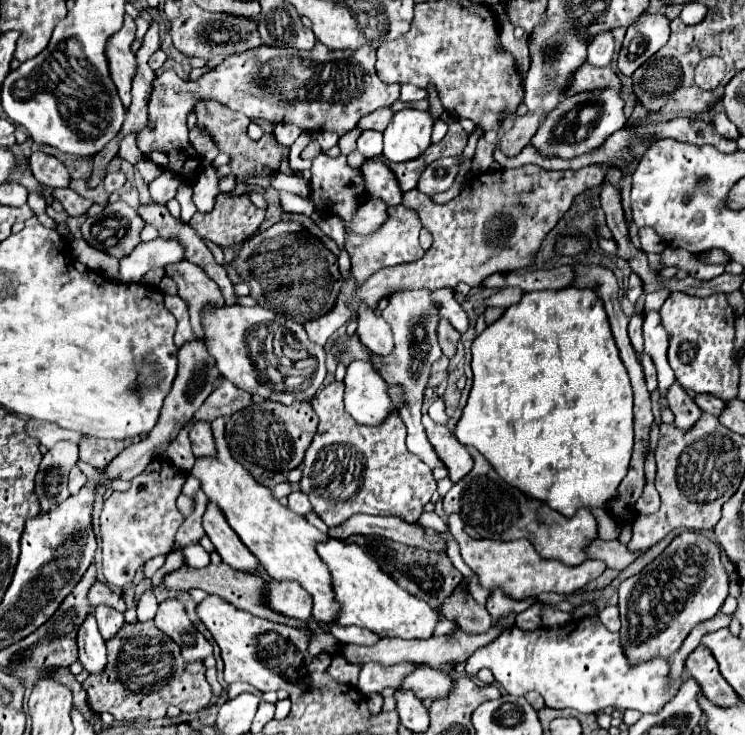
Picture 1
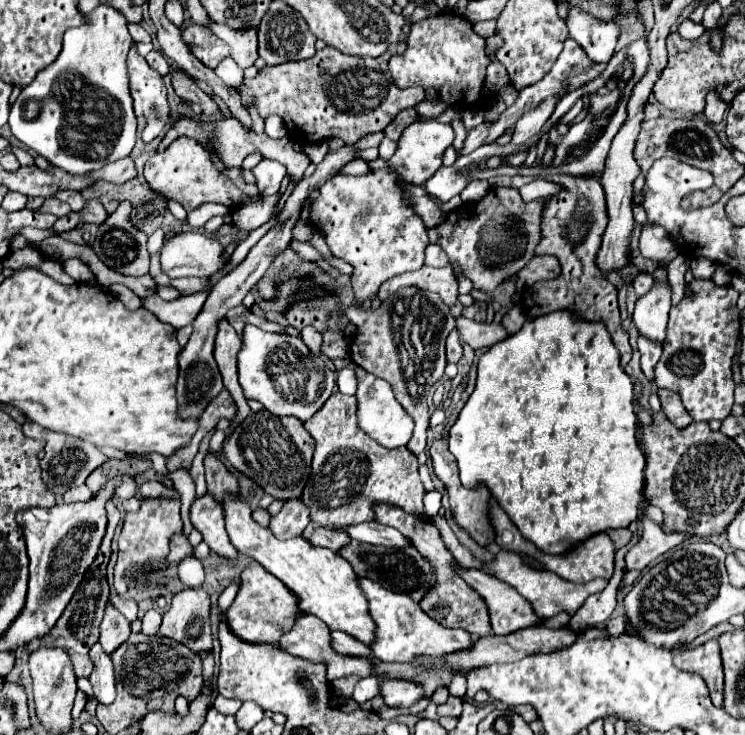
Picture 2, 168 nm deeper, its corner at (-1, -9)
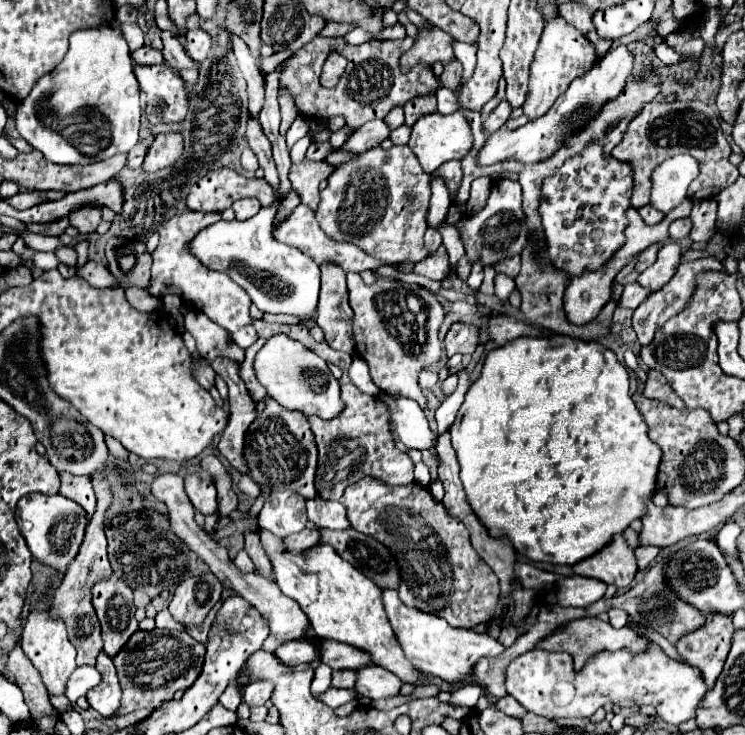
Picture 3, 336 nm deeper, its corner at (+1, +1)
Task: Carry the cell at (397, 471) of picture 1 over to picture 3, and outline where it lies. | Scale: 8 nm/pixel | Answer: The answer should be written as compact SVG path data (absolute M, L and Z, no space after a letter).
M344 384L340 388L342 402L346 408L334 420L322 420L310 416L310 428L316 436L318 446L318 468L316 468L316 492L322 500L342 500L346 486L358 482L364 476L374 476L386 484L412 484L414 482L414 462L410 456L396 448L390 434L388 412L380 400L360 392L354 384Z

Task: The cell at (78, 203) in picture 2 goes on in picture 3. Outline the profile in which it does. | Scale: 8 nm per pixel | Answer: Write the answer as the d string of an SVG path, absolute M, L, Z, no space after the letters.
M78 208L78 212L70 212L70 224L78 228L80 234L94 232L98 222L102 220L100 208Z

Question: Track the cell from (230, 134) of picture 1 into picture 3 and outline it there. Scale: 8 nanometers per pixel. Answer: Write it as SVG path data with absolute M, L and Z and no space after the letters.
M162 32L162 42L164 42L164 48L162 48L164 60L172 70L178 72L184 68L196 68L198 66L198 64L194 64L194 60L190 60L190 56L186 56L184 46L170 32Z

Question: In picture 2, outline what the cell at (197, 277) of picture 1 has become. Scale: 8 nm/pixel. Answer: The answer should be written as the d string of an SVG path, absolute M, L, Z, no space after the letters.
M228 320L220 322L220 330L216 336L216 346L214 346L214 358L218 362L222 380L224 380L224 388L228 388L228 392L232 394L232 400L236 402L236 416L232 418L232 426L230 430L234 430L248 414L250 414L250 406L248 400L242 392L242 386L238 382L238 352L240 352L242 344L240 338L236 334L236 330L228 324Z

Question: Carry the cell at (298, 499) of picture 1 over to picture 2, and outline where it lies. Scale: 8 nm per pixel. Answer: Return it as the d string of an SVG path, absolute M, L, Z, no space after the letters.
M288 500L284 502L282 510L270 518L268 530L282 540L290 540L302 536L304 528L310 522L310 510L304 506L302 500Z

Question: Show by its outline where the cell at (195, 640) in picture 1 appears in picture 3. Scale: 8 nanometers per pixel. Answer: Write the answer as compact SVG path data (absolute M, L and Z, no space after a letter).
M214 574L186 578L178 588L168 606L172 618L182 624L182 628L200 626L208 616L210 608L220 600L222 584Z

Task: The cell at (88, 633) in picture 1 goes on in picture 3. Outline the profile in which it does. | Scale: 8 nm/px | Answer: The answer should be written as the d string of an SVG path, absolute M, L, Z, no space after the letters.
M106 652L98 654L96 668L98 672L102 672L102 680L98 688L92 688L86 694L86 698L88 698L88 704L94 710L98 710L102 716L112 716L120 706L120 684L116 678L116 668L112 664L112 658L106 656Z

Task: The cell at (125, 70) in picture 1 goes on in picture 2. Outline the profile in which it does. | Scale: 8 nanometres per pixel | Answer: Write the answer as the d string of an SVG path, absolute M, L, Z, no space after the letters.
M132 46L128 54L128 74L130 74L134 110L136 116L146 118L144 140L150 142L162 136L172 124L168 92L162 76L148 66L148 62L136 52L136 46Z

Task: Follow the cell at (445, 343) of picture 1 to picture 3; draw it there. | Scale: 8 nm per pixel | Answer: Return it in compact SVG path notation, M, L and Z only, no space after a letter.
M462 322L452 324L444 338L444 348L446 348L448 358L454 356L456 352L468 356L474 352L476 344L478 344L478 328L470 324L462 324Z

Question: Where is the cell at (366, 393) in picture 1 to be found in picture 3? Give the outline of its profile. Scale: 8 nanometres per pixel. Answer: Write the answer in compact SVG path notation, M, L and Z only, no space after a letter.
M376 394L376 398L380 398L388 412L390 412L390 426L394 428L396 436L400 438L400 442L404 442L408 448L416 448L416 450L424 450L424 448L434 448L436 438L432 436L430 428L428 428L428 420L424 418L422 408L410 400L410 398L394 398L390 394Z

